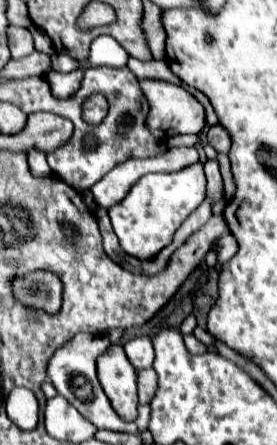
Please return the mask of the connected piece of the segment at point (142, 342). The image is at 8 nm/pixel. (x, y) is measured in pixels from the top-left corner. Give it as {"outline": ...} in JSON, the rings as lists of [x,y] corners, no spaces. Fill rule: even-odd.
{"outline":[[[138,336],[138,338],[132,338],[124,344],[124,352],[128,356],[128,360],[132,362],[132,366],[136,370],[142,370],[142,368],[152,368],[152,362],[154,362],[154,350],[152,350],[152,342],[148,336]]]}

